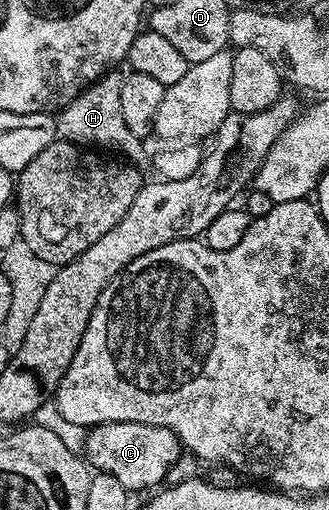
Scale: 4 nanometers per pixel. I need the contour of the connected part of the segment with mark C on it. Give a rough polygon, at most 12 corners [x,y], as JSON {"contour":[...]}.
{"contour":[[102,423],[84,438],[93,470],[152,491],[182,454],[166,427]]}

